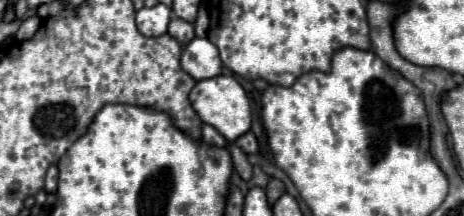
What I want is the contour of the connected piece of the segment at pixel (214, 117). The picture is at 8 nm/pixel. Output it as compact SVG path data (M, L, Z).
M221 74L221 76L209 78L209 80L199 80L195 84L195 88L191 90L189 100L191 100L195 112L199 114L201 122L217 128L229 142L235 142L239 136L249 132L249 128L251 128L251 106L249 106L247 94L233 76Z

